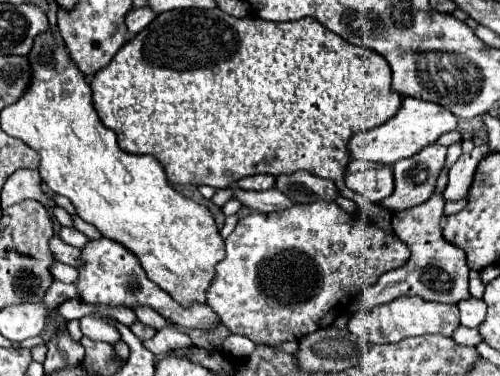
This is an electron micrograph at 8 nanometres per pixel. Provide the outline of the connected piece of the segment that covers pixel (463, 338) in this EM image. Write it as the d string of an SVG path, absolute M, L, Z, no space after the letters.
M462 325L454 331L452 339L460 345L472 345L472 347L476 347L482 341L478 329L468 329L468 327L462 327Z

